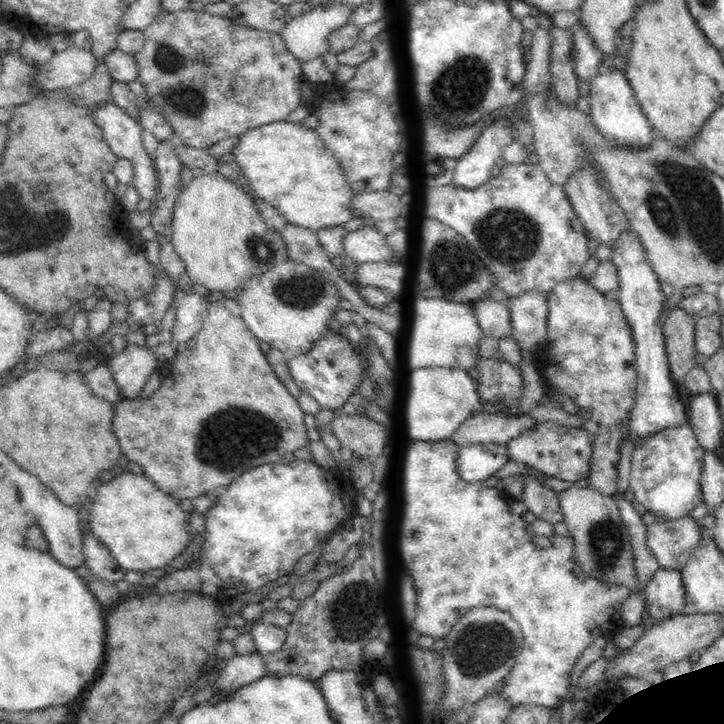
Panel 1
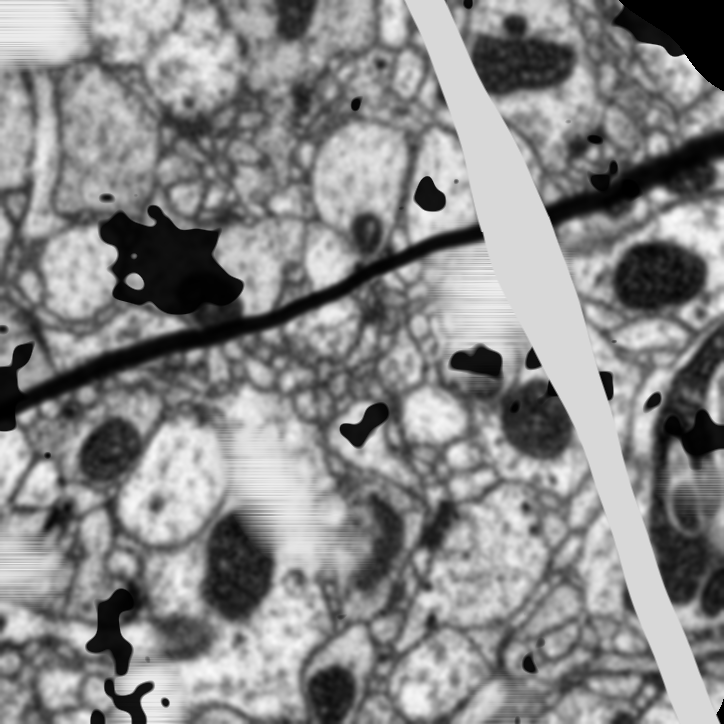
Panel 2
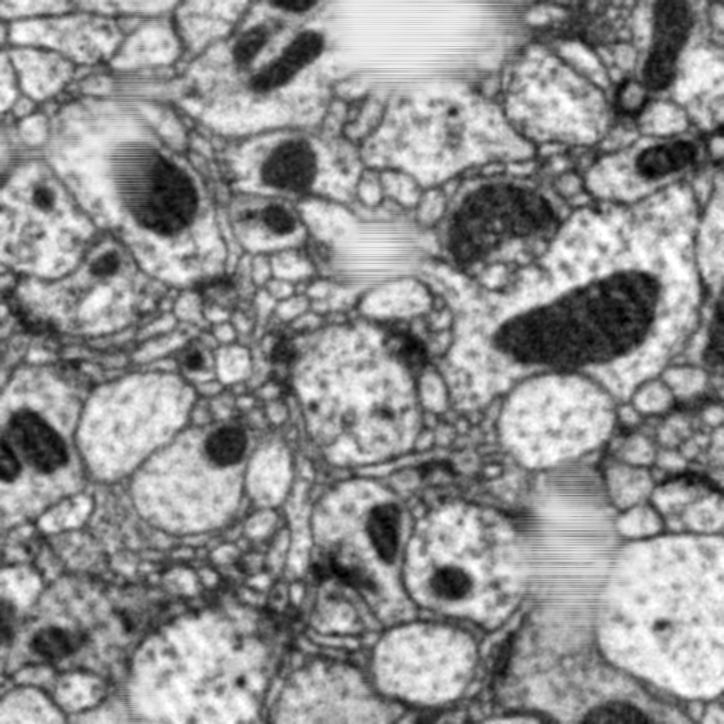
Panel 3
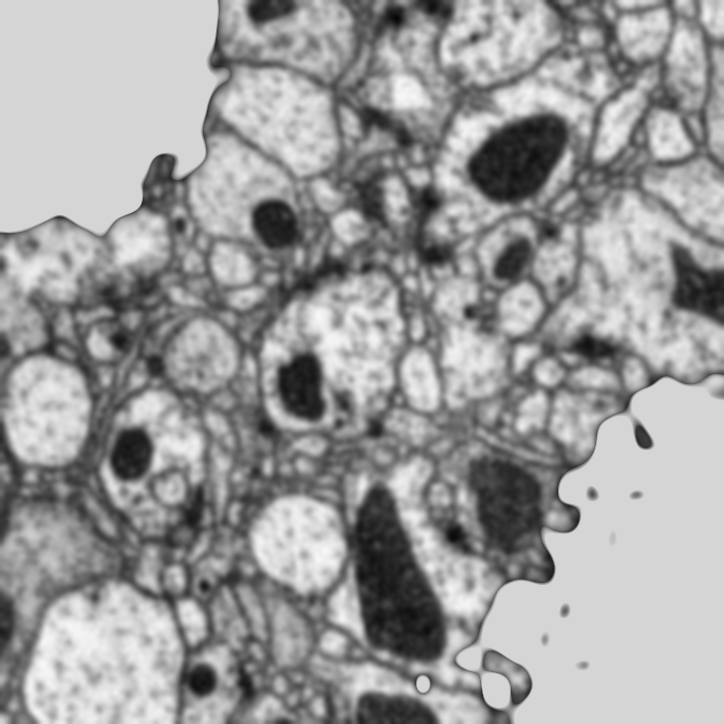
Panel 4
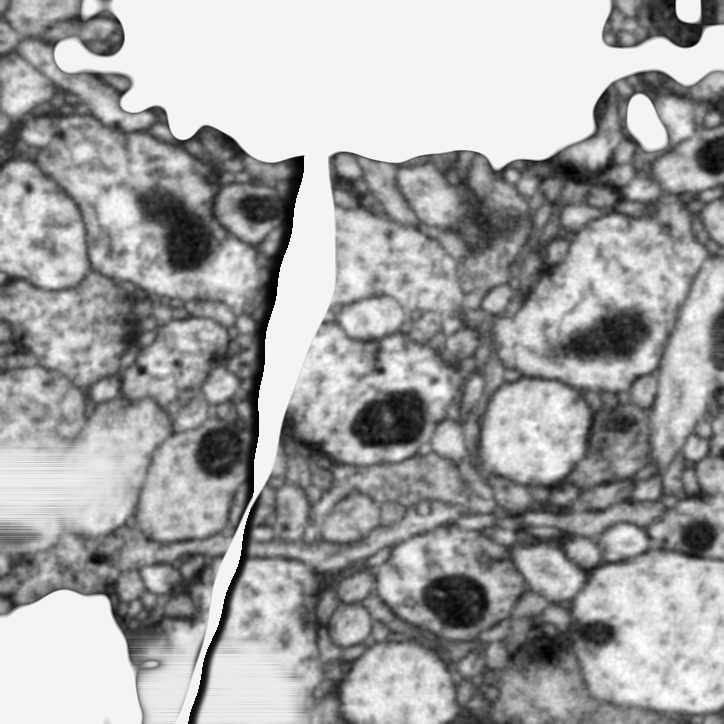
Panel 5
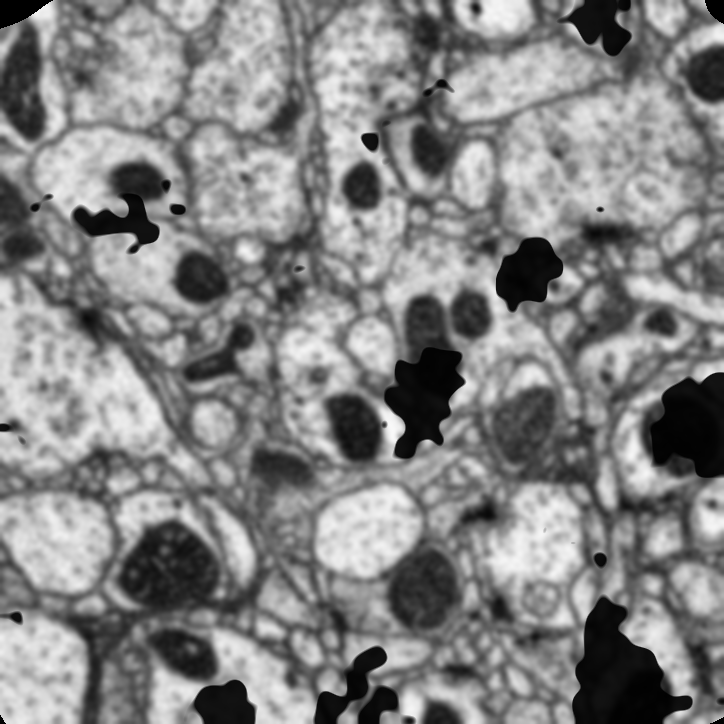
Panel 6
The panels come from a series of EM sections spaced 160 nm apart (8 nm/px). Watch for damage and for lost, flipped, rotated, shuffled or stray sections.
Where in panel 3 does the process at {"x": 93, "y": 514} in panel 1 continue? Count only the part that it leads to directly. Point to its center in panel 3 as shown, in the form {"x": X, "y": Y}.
{"x": 427, "y": 665}

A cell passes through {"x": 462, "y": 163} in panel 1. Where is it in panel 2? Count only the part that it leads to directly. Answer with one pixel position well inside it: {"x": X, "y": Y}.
{"x": 652, "y": 334}

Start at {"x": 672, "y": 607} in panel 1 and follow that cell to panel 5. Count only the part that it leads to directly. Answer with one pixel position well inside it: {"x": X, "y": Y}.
{"x": 673, "y": 119}

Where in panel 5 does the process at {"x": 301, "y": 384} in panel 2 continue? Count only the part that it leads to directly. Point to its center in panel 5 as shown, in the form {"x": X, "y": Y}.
{"x": 448, "y": 442}

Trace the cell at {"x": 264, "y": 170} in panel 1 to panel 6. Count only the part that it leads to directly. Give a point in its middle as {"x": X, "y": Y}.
{"x": 88, "y": 176}

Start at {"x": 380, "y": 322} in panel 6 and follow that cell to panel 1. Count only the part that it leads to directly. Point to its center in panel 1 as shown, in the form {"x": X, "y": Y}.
{"x": 432, "y": 400}

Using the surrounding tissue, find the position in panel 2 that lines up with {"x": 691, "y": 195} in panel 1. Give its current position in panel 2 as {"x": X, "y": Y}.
{"x": 706, "y": 536}

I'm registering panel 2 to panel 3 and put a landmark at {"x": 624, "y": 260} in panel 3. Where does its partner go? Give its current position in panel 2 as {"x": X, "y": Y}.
{"x": 265, "y": 628}

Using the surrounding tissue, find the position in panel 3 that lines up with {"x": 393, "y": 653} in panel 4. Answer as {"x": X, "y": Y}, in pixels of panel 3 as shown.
{"x": 653, "y": 332}

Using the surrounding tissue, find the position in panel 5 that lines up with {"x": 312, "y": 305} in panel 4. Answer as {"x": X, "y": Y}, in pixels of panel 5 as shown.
{"x": 307, "y": 414}

